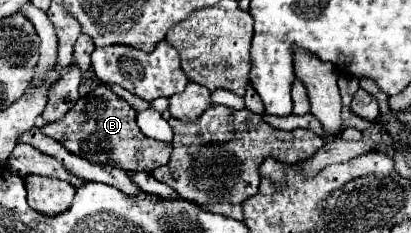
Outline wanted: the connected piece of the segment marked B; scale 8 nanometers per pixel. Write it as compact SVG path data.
M98 85L94 91L80 97L60 121L46 123L40 131L62 143L74 155L124 171L152 173L156 167L168 163L172 149L168 143L146 137L136 125L136 111L106 85Z

